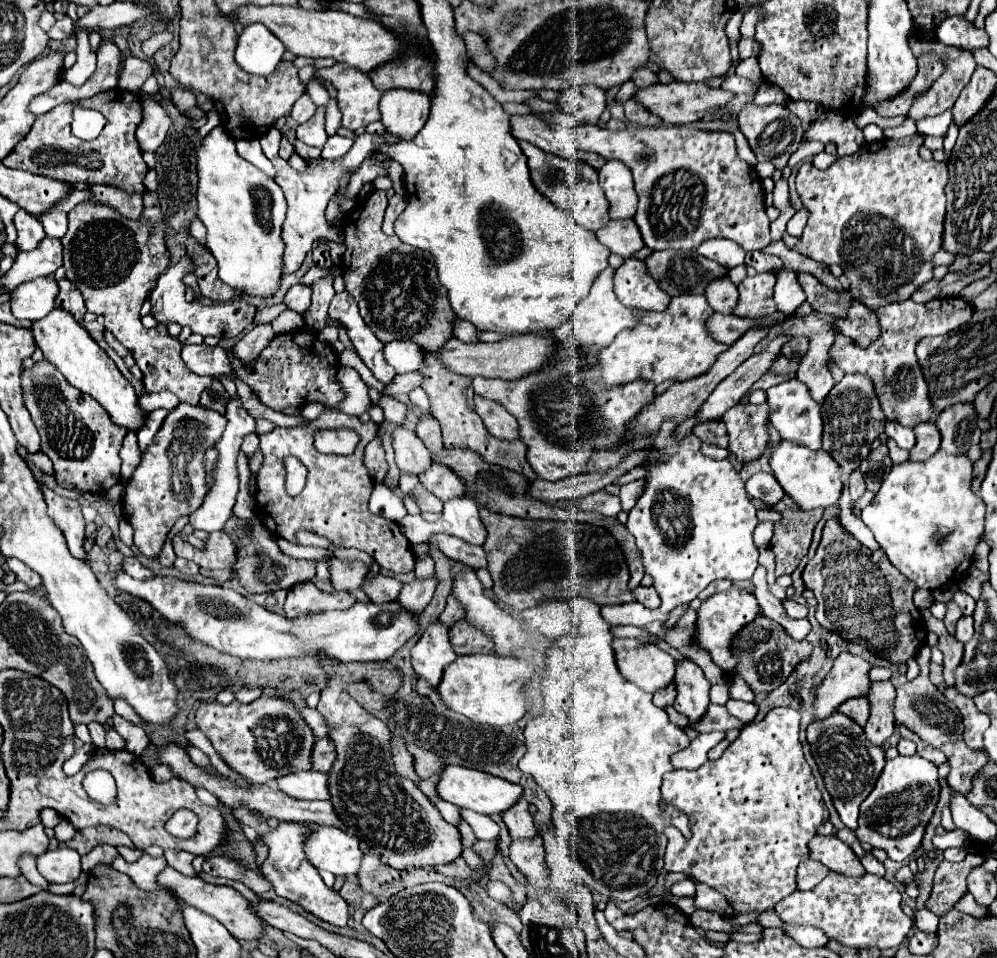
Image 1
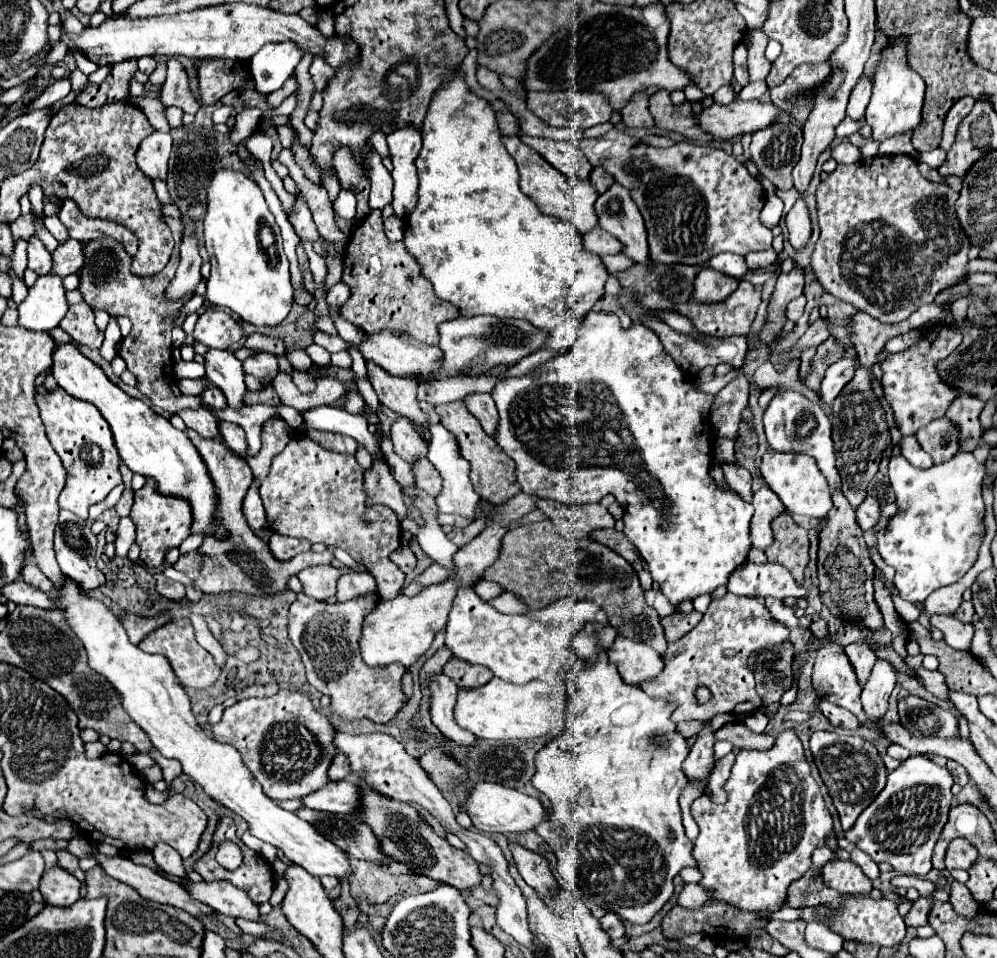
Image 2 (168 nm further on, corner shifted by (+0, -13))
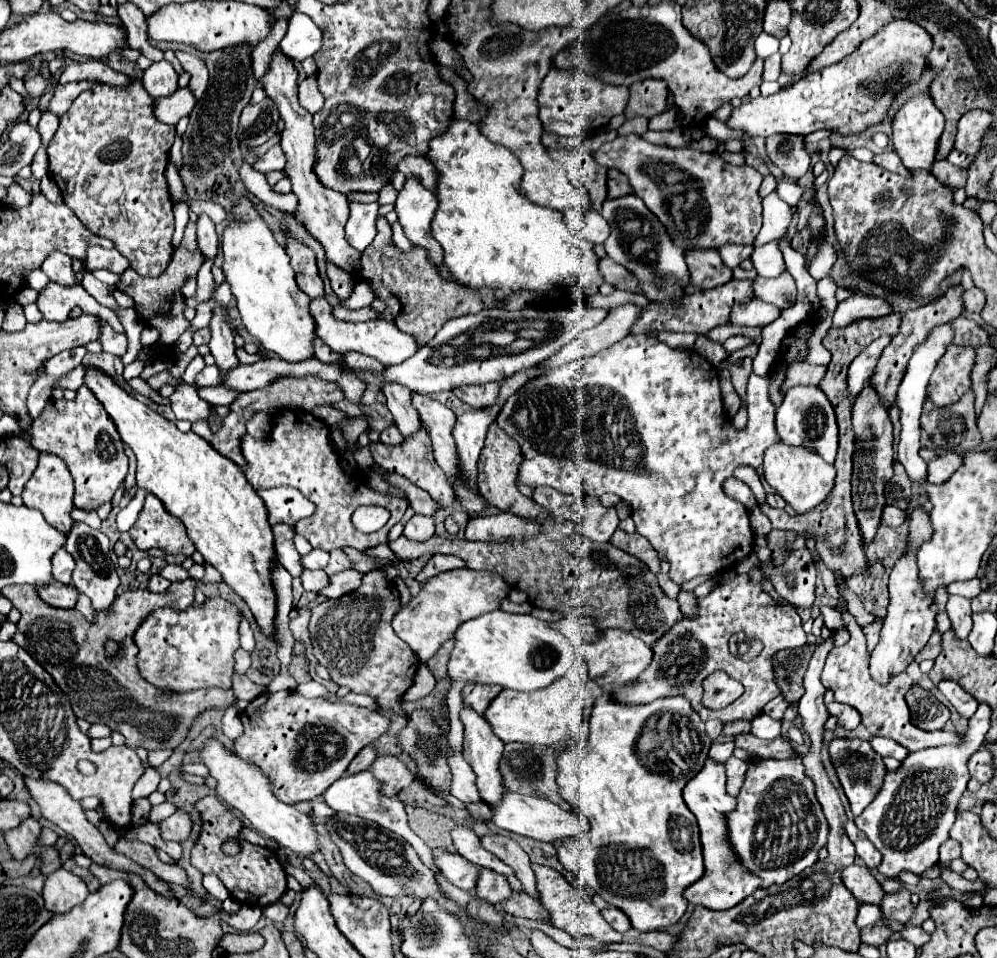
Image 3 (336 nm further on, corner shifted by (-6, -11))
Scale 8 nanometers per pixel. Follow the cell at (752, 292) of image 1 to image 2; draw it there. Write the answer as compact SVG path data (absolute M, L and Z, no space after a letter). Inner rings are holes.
M741 279L737 291L729 297L729 301L723 301L723 303L717 303L717 305L701 305L697 301L689 301L685 305L679 305L677 311L681 315L689 317L691 323L697 327L699 333L729 337L729 335L747 335L751 331L751 325L755 321L759 303L761 303L761 291L755 289L749 281Z

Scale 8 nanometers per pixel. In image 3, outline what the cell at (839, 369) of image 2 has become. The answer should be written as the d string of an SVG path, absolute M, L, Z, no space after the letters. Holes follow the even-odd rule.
M883 335L879 339L875 339L869 347L865 347L851 363L849 367L849 375L847 375L847 381L849 381L849 391L851 395L859 395L859 391L863 391L865 383L869 381L869 377L875 373L875 367L877 367L877 361L879 361L879 355L883 353L883 347L887 347L887 343L891 343L891 335Z

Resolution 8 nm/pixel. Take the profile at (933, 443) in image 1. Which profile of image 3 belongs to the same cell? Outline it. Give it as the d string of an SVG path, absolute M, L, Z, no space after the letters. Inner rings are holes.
M967 391L959 403L949 407L935 407L929 399L923 405L921 425L937 447L965 453L981 445L981 433L975 423L975 393Z

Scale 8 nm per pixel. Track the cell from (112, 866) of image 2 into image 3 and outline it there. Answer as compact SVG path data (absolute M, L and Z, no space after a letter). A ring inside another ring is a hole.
M25 779L25 787L27 787L27 791L31 793L31 797L39 803L43 817L45 817L47 821L55 823L57 827L61 827L67 835L71 835L71 837L77 841L77 845L81 847L81 851L83 851L87 857L91 857L93 863L107 865L107 867L111 867L111 869L127 869L127 871L131 871L131 873L137 873L137 875L141 875L141 877L145 879L145 883L147 883L151 889L155 889L159 895L171 897L169 885L167 885L165 881L161 881L159 877L155 877L151 871L145 871L143 867L139 867L139 865L133 863L131 859L125 859L123 855L115 853L113 847L109 847L109 845L105 843L105 839L103 839L103 835L99 833L99 829L97 829L93 823L87 821L81 803L75 801L75 799L71 799L71 795L67 795L67 791L65 791L59 783L51 781L51 779Z

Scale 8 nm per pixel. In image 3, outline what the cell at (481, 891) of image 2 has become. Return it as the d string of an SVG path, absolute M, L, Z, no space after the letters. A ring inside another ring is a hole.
M513 893L511 899L507 899L501 909L513 917L523 917L523 919L535 919L535 921L545 921L549 919L549 911L541 905L541 901L525 895L525 893Z

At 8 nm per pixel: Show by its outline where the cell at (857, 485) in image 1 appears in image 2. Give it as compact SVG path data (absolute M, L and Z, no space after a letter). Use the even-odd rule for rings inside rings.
M865 497L865 501L855 509L855 517L857 517L857 525L867 531L871 529L877 521L879 521L879 503L875 497Z

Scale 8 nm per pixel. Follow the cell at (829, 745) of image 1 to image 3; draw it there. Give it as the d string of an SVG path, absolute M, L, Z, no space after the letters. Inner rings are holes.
M835 739L829 743L829 753L831 753L831 759L833 759L833 765L835 765L835 771L839 775L839 781L845 789L845 795L851 803L851 809L853 809L853 815L861 815L861 811L875 799L877 791L881 789L883 785L883 777L885 777L885 767L883 767L883 757L879 757L869 741L863 741L863 739Z

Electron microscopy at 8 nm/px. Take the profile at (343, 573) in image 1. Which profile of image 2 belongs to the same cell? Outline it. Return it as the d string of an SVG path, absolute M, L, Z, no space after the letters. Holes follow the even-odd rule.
M319 565L319 567L309 567L303 569L297 577L303 583L303 593L309 597L315 597L319 601L329 601L337 593L337 577L353 573L351 567L345 569L335 569L331 565Z

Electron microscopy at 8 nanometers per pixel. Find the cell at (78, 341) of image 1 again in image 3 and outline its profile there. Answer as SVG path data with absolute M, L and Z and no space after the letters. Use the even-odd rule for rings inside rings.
M91 367L85 375L85 385L95 393L95 397L103 403L105 411L115 421L115 427L121 435L121 439L133 449L137 457L137 487L147 489L153 493L169 511L169 515L177 517L185 529L191 541L195 543L197 551L203 555L205 563L215 567L223 581L247 603L251 609L259 629L263 635L267 635L271 641L275 641L275 617L277 617L277 599L271 583L271 563L277 555L273 531L265 515L263 499L257 495L257 491L247 483L245 475L239 471L239 467L223 457L219 451L215 451L205 439L195 435L193 431L181 433L173 421L167 421L159 413L151 411L145 403L137 401L129 393L125 393L109 375L103 371Z

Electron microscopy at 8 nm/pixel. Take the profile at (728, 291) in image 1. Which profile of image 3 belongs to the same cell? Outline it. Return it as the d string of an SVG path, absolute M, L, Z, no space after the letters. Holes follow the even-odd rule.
M687 251L685 261L691 269L693 287L713 289L733 279L731 269L719 257L719 251Z

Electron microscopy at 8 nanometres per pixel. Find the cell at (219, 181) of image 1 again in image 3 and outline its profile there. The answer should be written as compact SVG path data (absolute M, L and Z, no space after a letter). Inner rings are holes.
M239 199L233 209L233 223L223 233L223 273L237 299L241 321L247 331L271 353L289 363L315 357L315 319L309 313L311 299L297 287L289 255L273 239L271 229L259 217L249 199Z

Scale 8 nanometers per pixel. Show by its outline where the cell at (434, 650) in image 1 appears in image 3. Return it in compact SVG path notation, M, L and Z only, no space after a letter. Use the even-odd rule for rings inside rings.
M465 705L465 709L461 711L461 721L465 725L465 741L463 741L463 757L465 761L471 765L471 769L475 771L477 775L477 791L481 795L481 799L489 805L495 805L499 803L499 799L503 797L505 793L505 787L503 787L503 775L501 775L501 769L499 769L499 761L503 757L503 741L499 741L495 737L495 733L491 731L491 725L479 715L475 713L471 707Z

